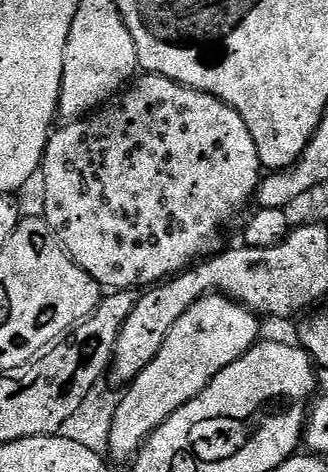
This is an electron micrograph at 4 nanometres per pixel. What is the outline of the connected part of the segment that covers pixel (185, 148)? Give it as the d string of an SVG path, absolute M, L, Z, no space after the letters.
M141 73L136 76L114 98L100 109L58 126L49 137L45 157L41 161L40 178L45 178L45 212L43 218L53 230L65 251L84 271L105 289L148 289L164 283L182 271L194 266L198 261L222 250L221 230L244 209L257 194L257 184L263 178L263 168L255 141L247 133L247 125L235 109L231 109L221 99L185 87L162 75Z

